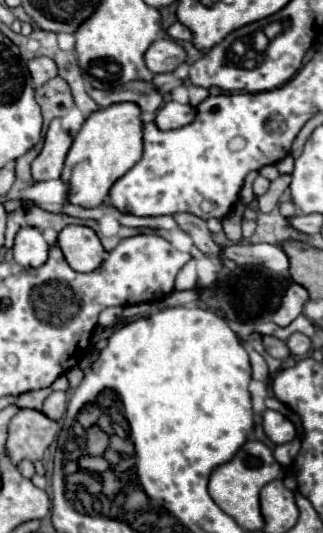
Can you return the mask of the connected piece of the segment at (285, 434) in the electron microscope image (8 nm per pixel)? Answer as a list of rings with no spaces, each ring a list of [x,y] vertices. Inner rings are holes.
[[[265,410],[263,412],[263,430],[275,444],[291,442],[297,436],[295,424],[275,410]]]

